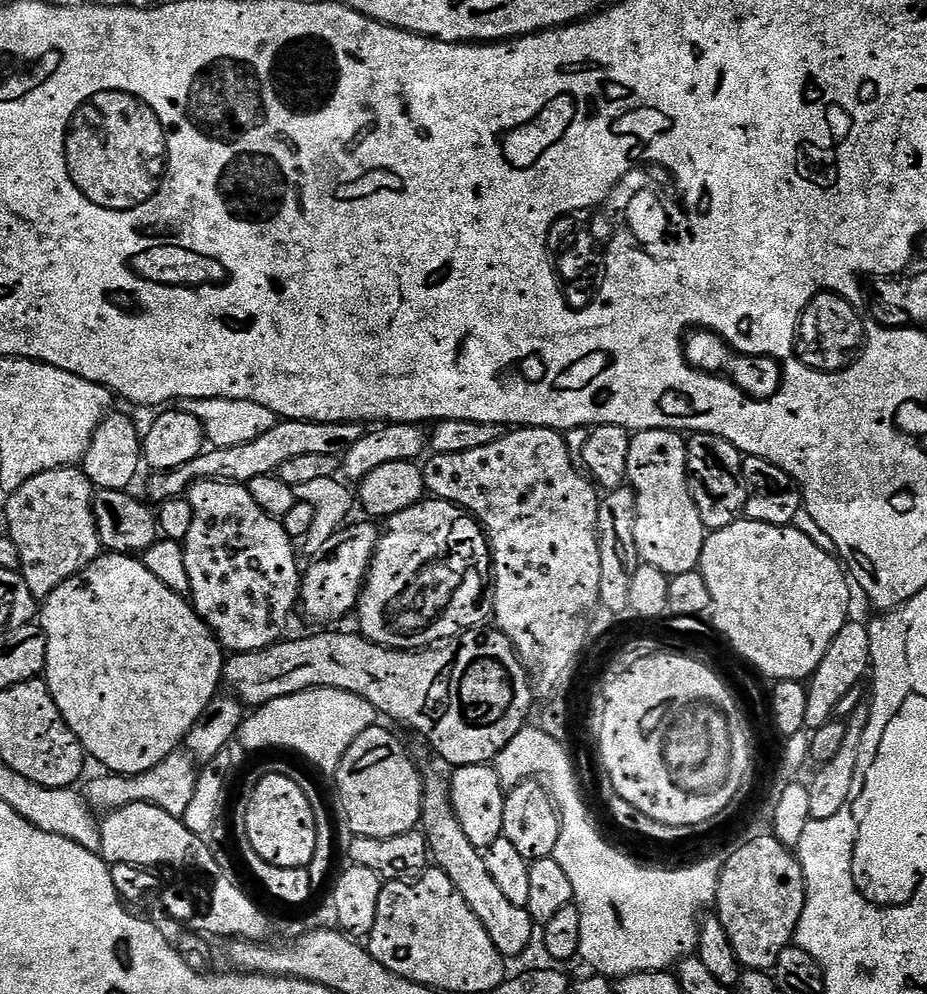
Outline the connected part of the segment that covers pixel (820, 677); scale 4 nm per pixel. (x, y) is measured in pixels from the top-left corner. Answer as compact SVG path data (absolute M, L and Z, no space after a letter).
M855 622L844 624L842 630L838 630L838 638L834 638L834 642L830 642L830 650L826 650L826 658L822 658L822 662L818 662L818 670L814 670L814 674L807 681L805 729L818 729L837 715L835 712L839 710L840 703L855 690L856 683L863 676L865 679L869 675L871 662L868 624L864 622L862 624L855 624Z

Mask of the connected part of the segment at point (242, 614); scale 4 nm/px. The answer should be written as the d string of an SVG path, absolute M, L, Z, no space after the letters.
M197 480L186 493L186 498L194 510L194 523L190 525L190 534L182 541L184 553L186 554L186 570L190 574L190 590L192 591L190 603L196 609L196 613L212 627L217 640L220 641L220 647L229 653L253 652L268 648L271 644L277 643L285 635L284 627L288 624L288 619L292 616L292 611L297 611L300 604L300 582L302 579L302 564L296 561L297 545L286 534L283 523L275 520L254 498L250 498L250 490L243 484L225 484L222 480Z

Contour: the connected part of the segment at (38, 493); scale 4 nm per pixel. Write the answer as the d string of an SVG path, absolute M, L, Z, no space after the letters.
M69 466L34 474L34 478L22 482L7 497L6 535L18 546L19 573L26 586L30 586L30 594L37 598L49 596L62 582L101 556L102 545L92 509L93 491L83 467Z

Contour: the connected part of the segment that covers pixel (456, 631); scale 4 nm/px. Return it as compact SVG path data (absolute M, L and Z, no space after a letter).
M425 498L412 508L402 510L398 514L387 517L388 529L383 529L380 541L376 547L376 553L372 556L372 566L368 569L368 578L364 589L360 591L360 602L358 605L358 617L360 616L359 631L367 638L380 644L383 648L399 648L401 650L423 650L439 645L441 642L454 640L471 628L479 628L485 623L484 620L493 615L492 611L492 550L488 547L488 537L483 528L480 527L479 520L475 516L467 513L456 504L451 504L449 500L438 500L435 498Z

